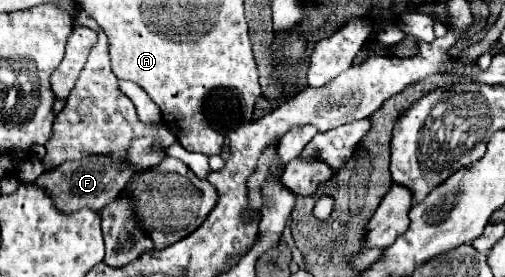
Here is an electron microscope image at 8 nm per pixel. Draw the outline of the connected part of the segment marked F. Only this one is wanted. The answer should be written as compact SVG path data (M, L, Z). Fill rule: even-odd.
M87 156L77 162L65 162L51 172L43 172L35 180L35 184L51 192L51 200L55 200L55 208L59 208L59 212L75 212L85 206L91 208L93 212L99 212L105 204L109 204L119 196L119 192L125 188L131 176L133 176L131 168L127 166L115 168L109 156Z

